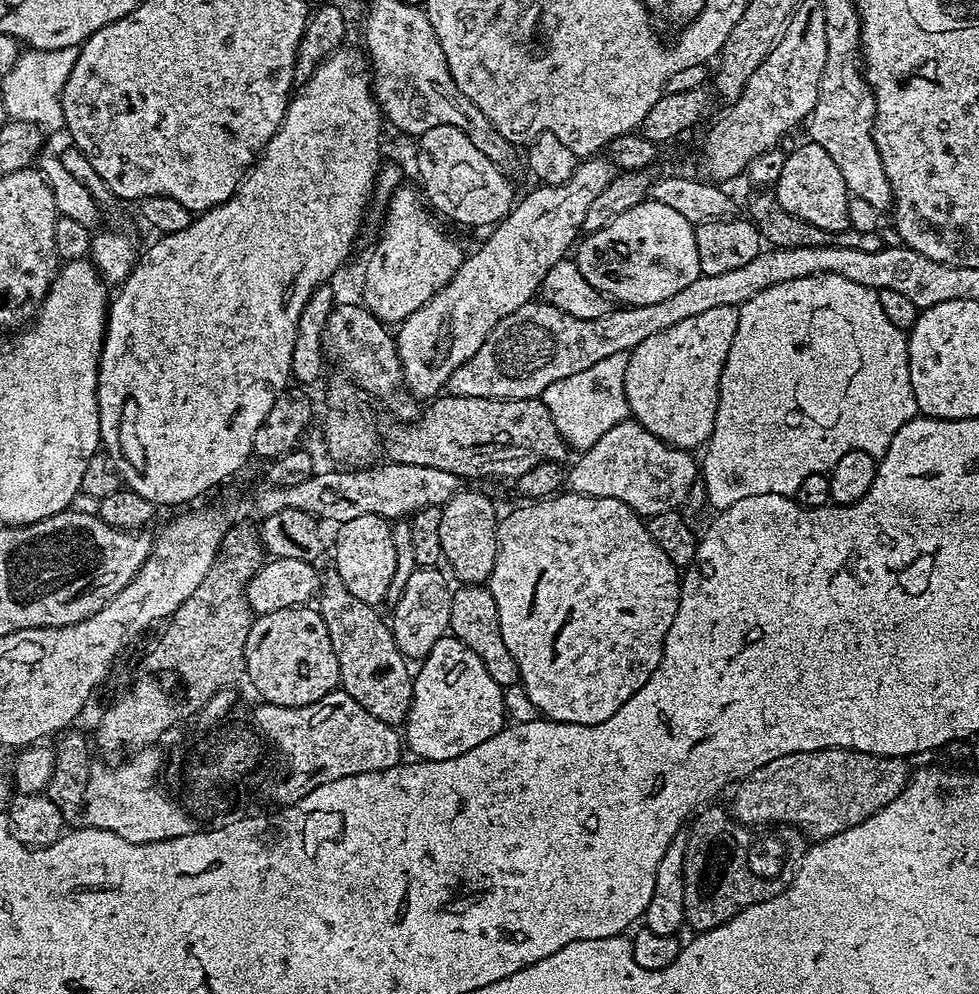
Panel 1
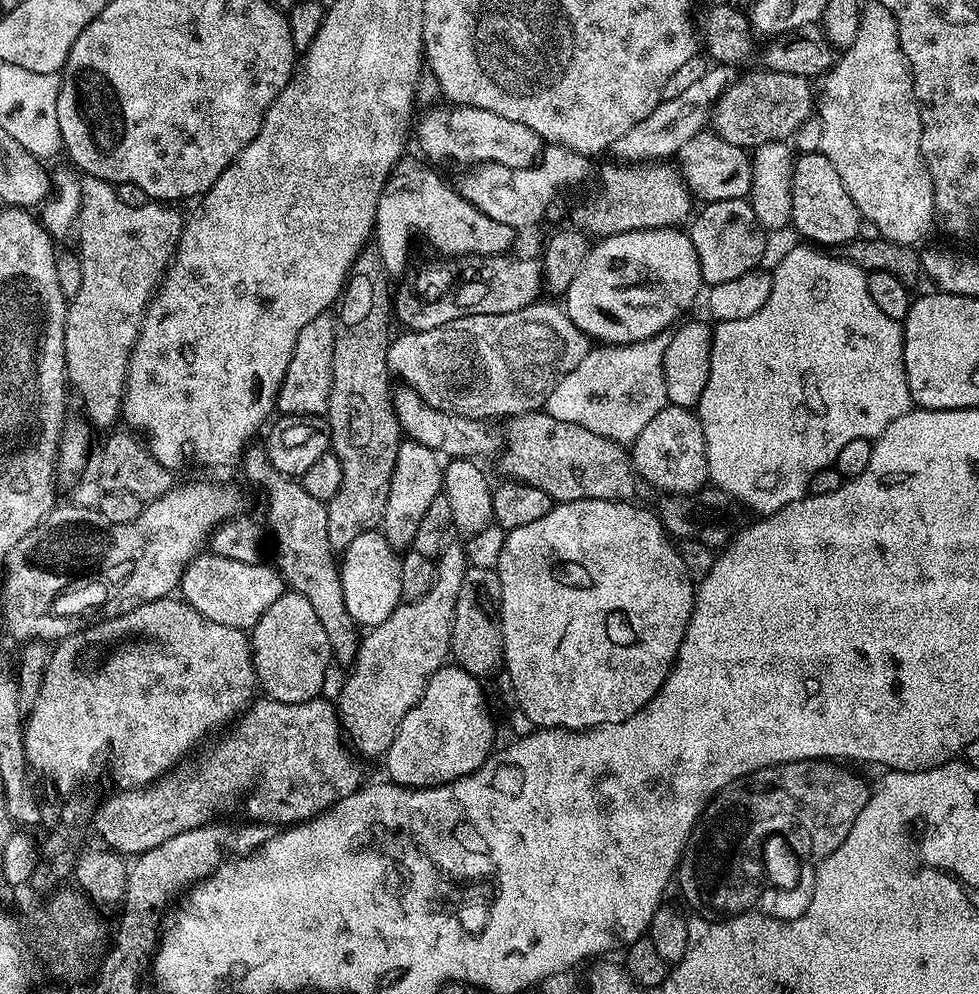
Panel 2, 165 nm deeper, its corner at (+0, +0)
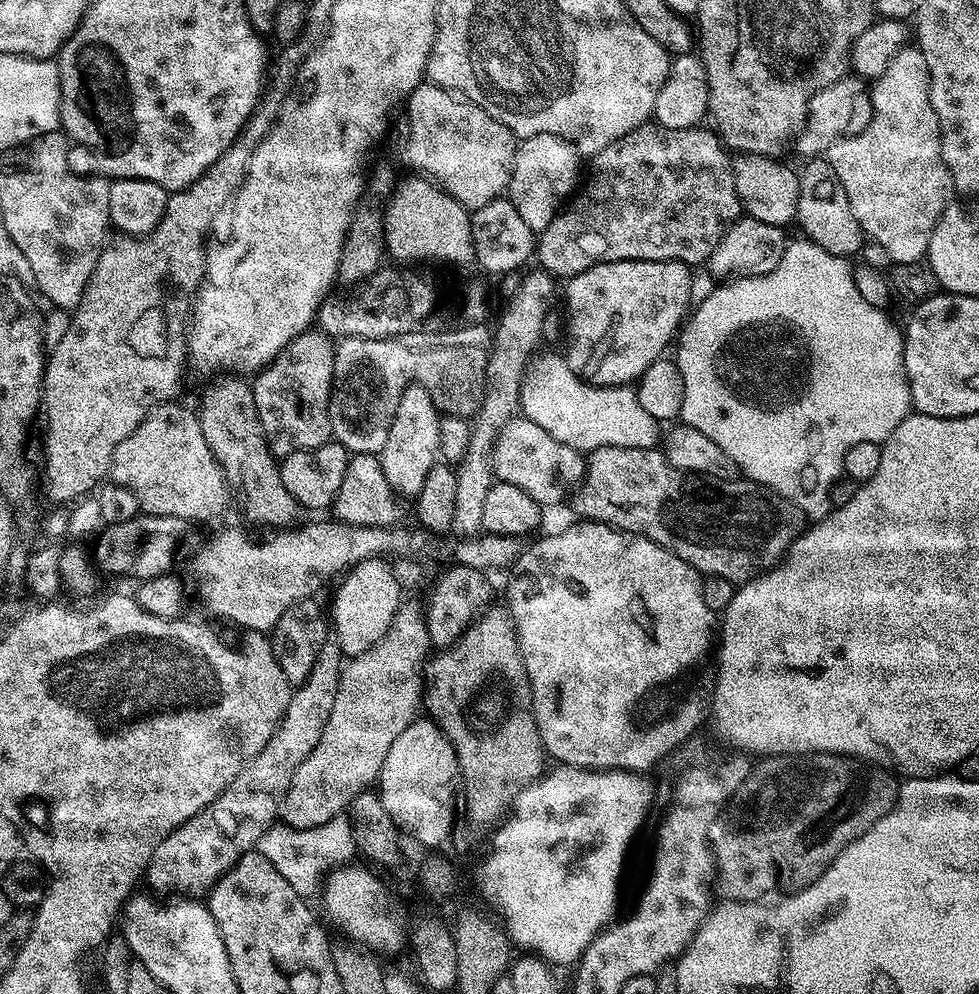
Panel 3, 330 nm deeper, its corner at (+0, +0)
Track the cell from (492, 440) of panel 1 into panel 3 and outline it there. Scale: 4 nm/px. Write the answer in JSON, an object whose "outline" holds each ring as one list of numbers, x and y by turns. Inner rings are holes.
{"outline":[[602,446,601,448,595,448,594,451,587,453,586,456,586,467,584,470,584,478,580,481,578,487,575,489,574,495,571,497,572,508,577,512,579,519,581,521,594,520,598,524,609,524,611,528,619,528,622,532,632,532,635,536,645,536,647,540,652,540,656,544,660,544,666,550,670,550,678,558,682,558,687,562,689,566,696,569,697,572,703,574,704,576,721,576,727,580,731,580,733,584,739,586,752,579,753,576,759,576,762,572,767,572,770,568,775,568,777,564,783,561,784,557,788,555,789,548,796,540,796,537,800,535,802,529,805,527,806,520,805,517,788,501,786,498,782,498,777,492,772,492,769,488,763,488,761,484,755,484,752,480,747,478,737,478,734,480,713,480,711,478,705,479,705,477,699,474,689,475,687,478,685,473,681,472,680,469,675,468,667,458,664,457,663,451,659,447,654,448,623,448,622,446]]}

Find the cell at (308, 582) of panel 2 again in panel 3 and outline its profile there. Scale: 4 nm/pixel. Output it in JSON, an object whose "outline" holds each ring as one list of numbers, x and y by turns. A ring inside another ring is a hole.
{"outline":[[220,378,213,388,208,388,204,392,204,397,200,400,198,407,198,426,206,438,206,446,214,454,218,466,224,469,224,483,228,486,228,496,236,503,236,508,258,527,272,528,268,530,284,530,293,523,298,505,295,498,282,486,280,477,280,466,277,457,272,455,268,449,268,439,264,436,262,422,258,418,258,410,254,406,254,394,252,385,244,378]]}

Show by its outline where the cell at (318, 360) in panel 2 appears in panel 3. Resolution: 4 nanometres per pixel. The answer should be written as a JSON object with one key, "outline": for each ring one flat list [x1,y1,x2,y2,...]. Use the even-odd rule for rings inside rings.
{"outline":[[309,330,291,340,251,381,254,406,273,456,283,458,298,450,317,448,333,439,328,407,335,353,333,337,319,330]]}

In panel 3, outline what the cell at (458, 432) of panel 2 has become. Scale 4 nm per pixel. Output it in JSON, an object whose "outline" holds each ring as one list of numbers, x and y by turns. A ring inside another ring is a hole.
{"outline":[[523,414,513,416,502,426,492,443,490,459,493,477,499,483,526,490,526,494,542,506,556,504,564,495,567,497,583,480,586,467,585,457,578,450,566,446,566,442,558,442,558,438,550,438,538,422]]}

